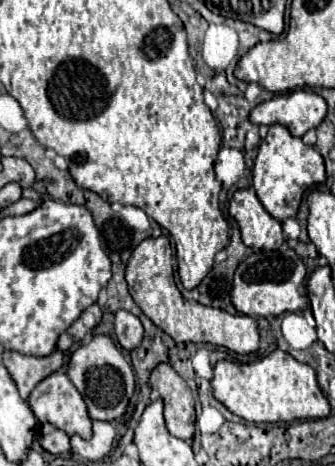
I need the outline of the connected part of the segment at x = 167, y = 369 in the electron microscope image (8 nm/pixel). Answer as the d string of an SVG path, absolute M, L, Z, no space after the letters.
M159 364L151 372L151 386L165 402L165 422L171 436L191 440L195 432L195 400L191 388L171 364Z

